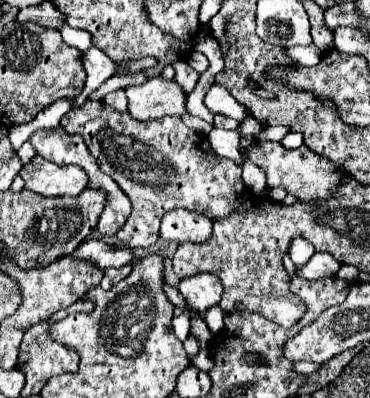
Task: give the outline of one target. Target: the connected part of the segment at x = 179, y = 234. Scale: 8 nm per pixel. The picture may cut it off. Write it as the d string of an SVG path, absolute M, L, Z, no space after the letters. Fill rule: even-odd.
M170 210L160 222L160 238L168 242L204 242L212 234L212 220L190 210Z

